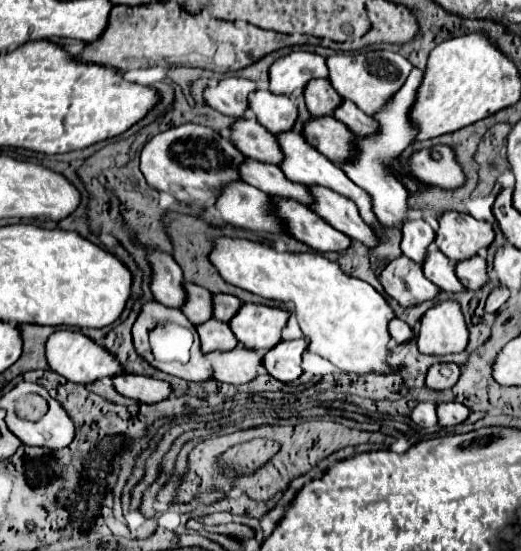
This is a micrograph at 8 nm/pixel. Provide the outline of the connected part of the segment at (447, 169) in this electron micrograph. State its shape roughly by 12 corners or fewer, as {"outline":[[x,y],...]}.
{"outline":[[449,145],[423,147],[401,159],[407,173],[445,191],[467,175]]}

